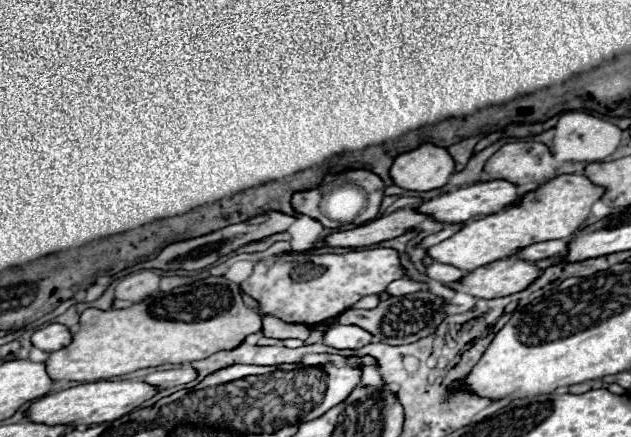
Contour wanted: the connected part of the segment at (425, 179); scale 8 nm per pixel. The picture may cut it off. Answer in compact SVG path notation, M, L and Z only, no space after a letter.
M423 144L413 152L401 154L391 166L393 182L411 192L429 192L443 188L455 172L455 162L445 148Z

